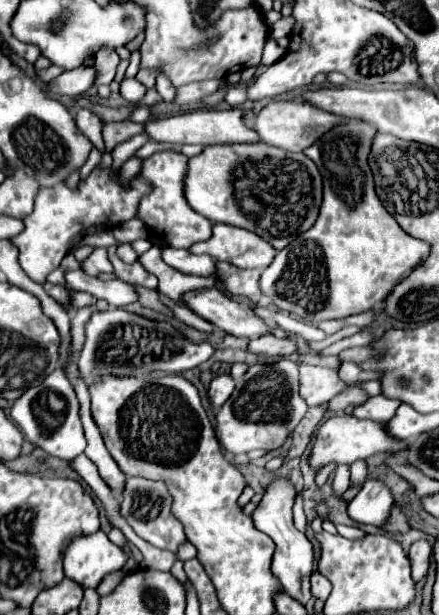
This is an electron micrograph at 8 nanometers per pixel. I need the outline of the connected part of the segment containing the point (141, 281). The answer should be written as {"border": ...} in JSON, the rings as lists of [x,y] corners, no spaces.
{"border":[[[114,247],[108,249],[108,259],[114,267],[114,273],[118,279],[126,281],[126,283],[132,283],[132,285],[138,285],[138,287],[150,287],[150,289],[156,289],[158,281],[152,273],[148,273],[138,261],[134,261],[132,265],[126,265],[118,259],[118,255],[114,253]]]}

